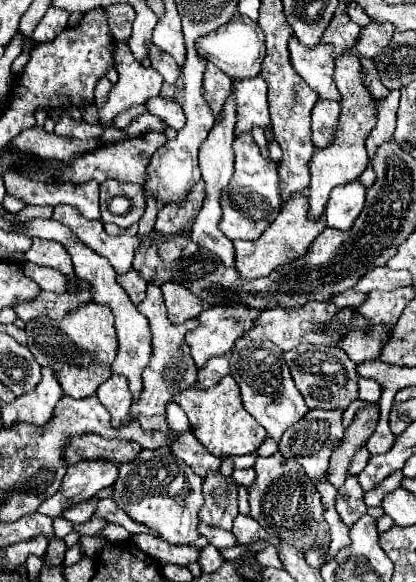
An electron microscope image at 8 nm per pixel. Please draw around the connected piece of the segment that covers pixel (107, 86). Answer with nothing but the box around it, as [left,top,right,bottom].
[94,77,112,109]

